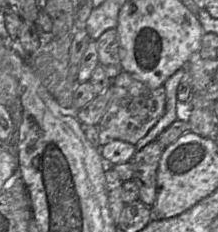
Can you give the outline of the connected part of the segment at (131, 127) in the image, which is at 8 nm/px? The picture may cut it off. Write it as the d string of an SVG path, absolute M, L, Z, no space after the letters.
M125 71L112 79L111 85L114 92L98 124L99 144L103 146L111 141L120 140L135 145L164 115L166 107L164 86L150 88Z

